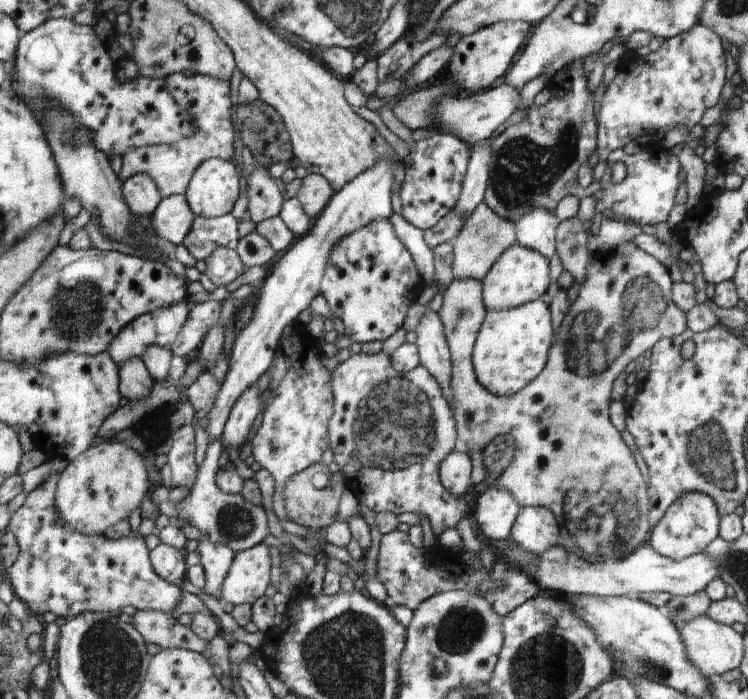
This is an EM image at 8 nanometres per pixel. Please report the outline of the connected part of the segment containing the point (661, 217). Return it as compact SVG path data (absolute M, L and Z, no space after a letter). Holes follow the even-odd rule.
M616 149L609 153L605 166L607 171L599 180L604 194L596 203L596 213L610 212L616 218L628 218L642 227L656 226L668 220L668 214L674 206L674 196L679 187L678 174L681 166L675 154L664 149L661 152L643 151L628 155L622 149ZM622 161L626 165L627 174L620 184L614 185L610 182L611 169L616 162Z

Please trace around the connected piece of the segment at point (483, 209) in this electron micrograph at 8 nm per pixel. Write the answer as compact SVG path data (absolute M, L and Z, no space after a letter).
M481 202L465 220L458 234L449 241L453 248L452 272L454 279L476 279L482 282L490 267L512 244L517 242L515 223L494 212Z

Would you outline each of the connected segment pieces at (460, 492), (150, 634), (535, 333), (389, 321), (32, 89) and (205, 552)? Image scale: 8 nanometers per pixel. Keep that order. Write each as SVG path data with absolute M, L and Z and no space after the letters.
M458 451L446 456L439 470L444 488L457 497L464 497L471 492L474 488L471 481L472 467L470 457L466 453Z
M137 609L129 626L136 628L148 644L158 644L162 649L186 649L201 653L207 647L207 641L196 636L190 628L178 622L175 614Z
M542 300L510 307L507 309L487 311L478 331L474 354L475 373L479 383L488 392L498 396L512 396L533 381L544 368L552 346L554 318Z
M388 219L367 224L333 248L331 258L327 262L326 274L323 276L320 294L326 298L332 314L344 323L347 343L364 344L373 340L384 342L402 326L407 311L417 300L417 288L414 286L422 286L412 257L403 241L396 236L395 229Z
M68 17L52 18L42 26L35 28L34 31L22 36L17 60L14 64L15 88L22 98L26 97L31 100L30 106L42 124L47 121L43 110L47 109L48 99L76 115L84 128L88 129L96 148L108 154L109 160L112 152L122 156L128 152L130 147L169 145L192 134L195 122L186 109L174 102L171 93L166 89L166 80L140 75L129 82L118 82L116 78L117 64L108 56L106 43L100 41L93 27L78 24Z
M204 534L199 538L198 552L200 564L205 572L203 591L213 597L220 598L219 593L235 560L235 552L223 544L214 544Z

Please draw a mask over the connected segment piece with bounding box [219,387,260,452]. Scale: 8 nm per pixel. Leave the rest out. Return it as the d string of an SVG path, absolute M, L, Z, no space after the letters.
M250 387L246 392L243 392L238 402L232 407L223 434L219 438L224 452L228 448L240 449L242 442L246 442L258 414L260 414L258 390Z

